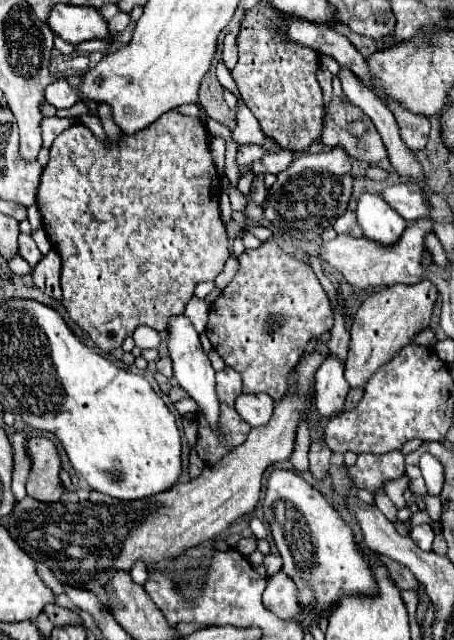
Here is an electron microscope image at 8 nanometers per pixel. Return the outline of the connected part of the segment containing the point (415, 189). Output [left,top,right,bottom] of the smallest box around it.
[382,184,428,222]

